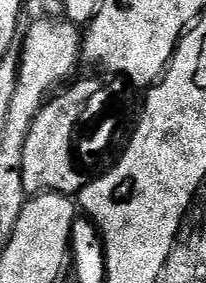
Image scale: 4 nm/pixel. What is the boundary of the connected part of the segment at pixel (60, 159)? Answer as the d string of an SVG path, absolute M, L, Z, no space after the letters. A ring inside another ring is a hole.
M98 78L82 80L78 88L64 93L63 96L55 95L38 111L38 116L32 122L28 130L28 138L24 142L22 173L24 174L24 190L28 194L81 193L82 187L78 185L78 176L74 176L74 168L70 168L70 128L74 128L74 116L78 116L78 108L82 108L82 100L90 96L90 90L97 89Z

